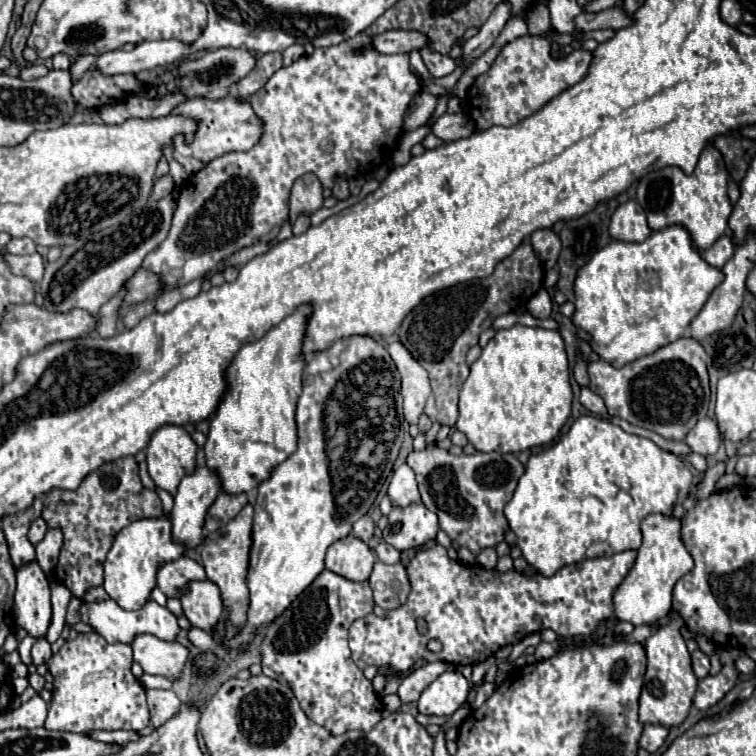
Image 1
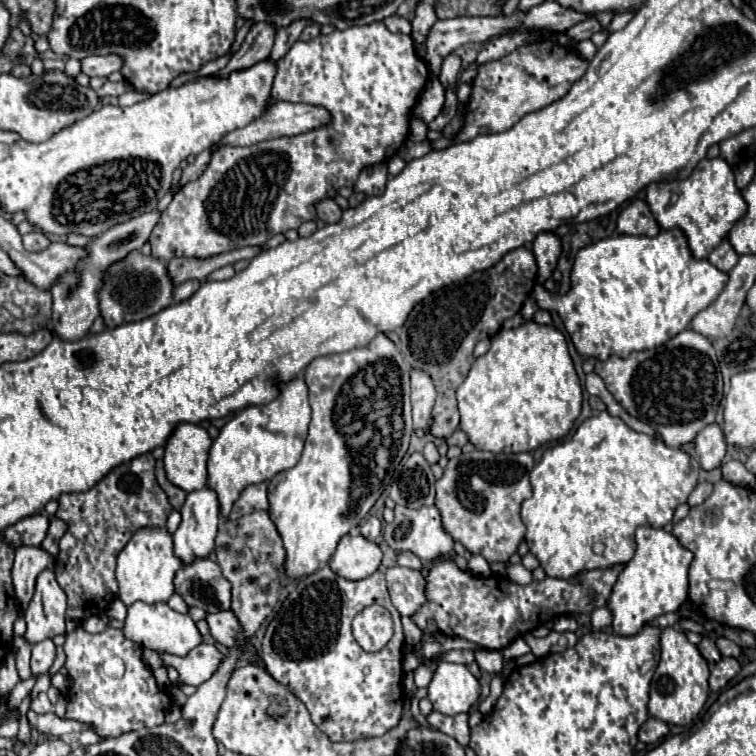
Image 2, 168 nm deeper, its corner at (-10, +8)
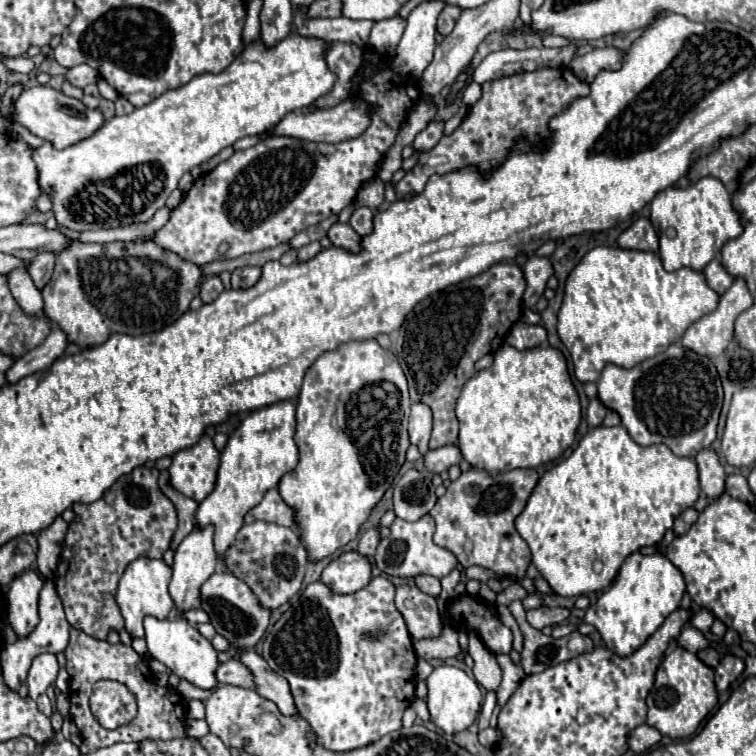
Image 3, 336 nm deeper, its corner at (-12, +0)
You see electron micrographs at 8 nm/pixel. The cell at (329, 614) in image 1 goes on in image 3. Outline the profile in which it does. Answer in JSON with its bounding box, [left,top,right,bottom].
[262,578,416,752]

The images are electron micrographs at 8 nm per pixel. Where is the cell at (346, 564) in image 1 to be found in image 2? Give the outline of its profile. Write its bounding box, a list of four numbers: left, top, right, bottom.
[330,534,382,580]

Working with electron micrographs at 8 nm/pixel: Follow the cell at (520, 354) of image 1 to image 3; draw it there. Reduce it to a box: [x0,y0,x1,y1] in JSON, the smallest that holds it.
[456,344,582,474]

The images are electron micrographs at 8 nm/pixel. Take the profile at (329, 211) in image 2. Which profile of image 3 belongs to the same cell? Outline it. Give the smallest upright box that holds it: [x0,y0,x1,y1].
[328,222,360,252]

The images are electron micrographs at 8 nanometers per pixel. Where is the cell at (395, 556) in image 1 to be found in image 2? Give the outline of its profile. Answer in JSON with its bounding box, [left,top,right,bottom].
[398,552,422,570]

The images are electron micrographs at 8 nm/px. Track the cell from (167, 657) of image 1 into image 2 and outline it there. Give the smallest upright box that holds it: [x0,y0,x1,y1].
[162,644,224,686]

